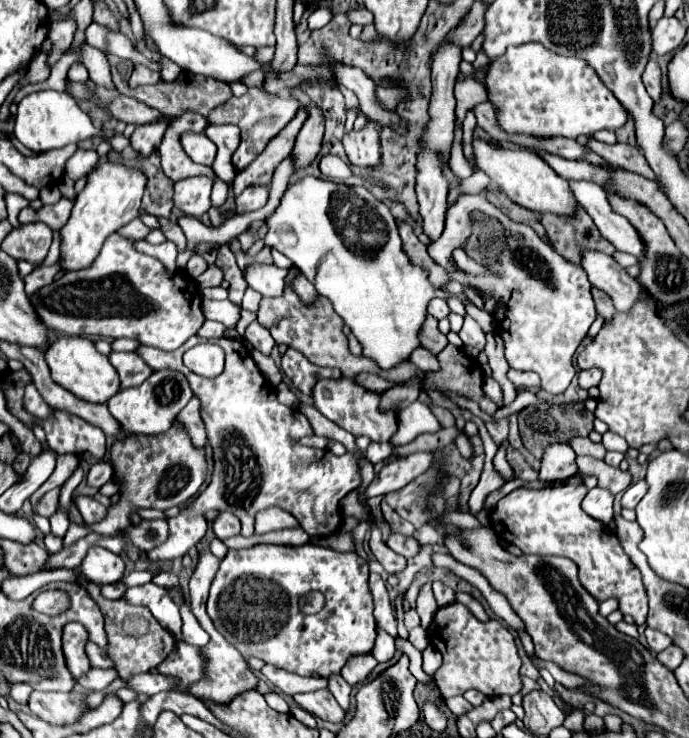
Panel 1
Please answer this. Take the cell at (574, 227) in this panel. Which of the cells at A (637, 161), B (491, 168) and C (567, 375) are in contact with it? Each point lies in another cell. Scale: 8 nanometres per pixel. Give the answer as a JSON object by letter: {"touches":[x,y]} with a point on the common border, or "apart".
{"A":"apart","B":{"touches":[561,216]},"C":{"touches":[564,256]}}

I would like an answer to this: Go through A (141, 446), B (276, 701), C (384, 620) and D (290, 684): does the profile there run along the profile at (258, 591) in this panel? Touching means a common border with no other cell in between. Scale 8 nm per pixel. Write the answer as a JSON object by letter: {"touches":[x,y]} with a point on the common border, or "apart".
{"A":"apart","B":"apart","C":{"touches":[372,601]},"D":{"touches":[295,673]}}

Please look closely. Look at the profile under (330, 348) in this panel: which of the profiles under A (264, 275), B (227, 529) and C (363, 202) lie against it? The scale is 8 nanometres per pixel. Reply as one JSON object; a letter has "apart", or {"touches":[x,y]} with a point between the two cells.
{"A":{"touches":[284,288]},"B":"apart","C":{"touches":[379,367]}}

